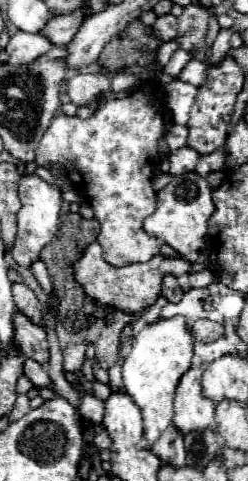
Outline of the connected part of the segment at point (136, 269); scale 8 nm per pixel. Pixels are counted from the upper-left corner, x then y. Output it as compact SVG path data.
M93 242L87 246L81 260L75 264L75 280L83 286L85 294L95 298L97 302L113 306L115 310L121 310L125 314L135 314L143 308L153 306L161 294L161 278L163 278L159 274L161 260L163 260L163 256L153 256L149 262L117 268L103 260L101 246L97 242Z

